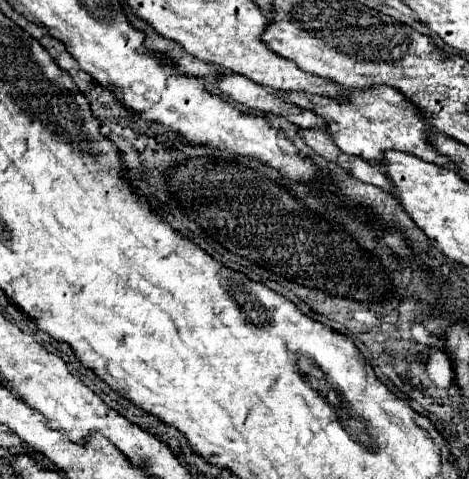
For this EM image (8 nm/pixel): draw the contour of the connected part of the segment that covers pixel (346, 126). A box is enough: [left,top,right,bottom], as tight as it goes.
[280,85,450,165]

